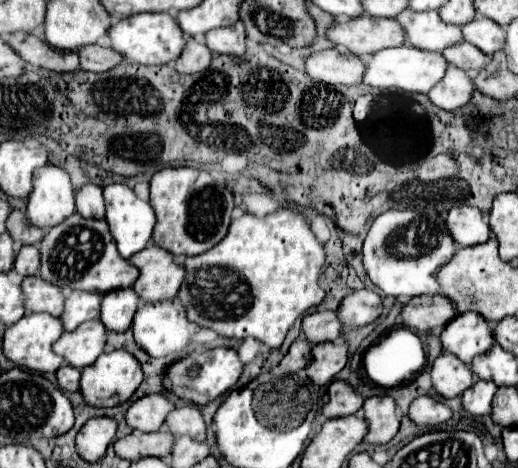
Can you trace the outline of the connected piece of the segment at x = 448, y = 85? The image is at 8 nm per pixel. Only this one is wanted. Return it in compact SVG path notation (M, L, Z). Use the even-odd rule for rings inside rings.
M448 66L448 76L444 76L444 80L436 84L436 88L432 88L428 98L442 110L456 110L468 104L474 92L476 92L474 80L464 70Z

